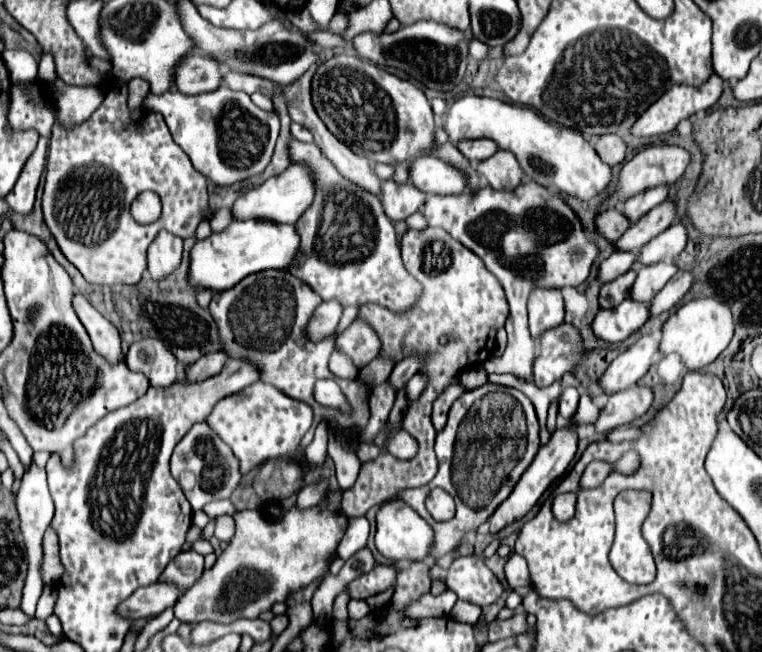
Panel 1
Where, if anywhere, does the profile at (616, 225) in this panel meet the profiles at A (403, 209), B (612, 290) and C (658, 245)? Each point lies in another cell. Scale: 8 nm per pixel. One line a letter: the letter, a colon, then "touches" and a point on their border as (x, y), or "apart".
A: apart
B: apart
C: apart

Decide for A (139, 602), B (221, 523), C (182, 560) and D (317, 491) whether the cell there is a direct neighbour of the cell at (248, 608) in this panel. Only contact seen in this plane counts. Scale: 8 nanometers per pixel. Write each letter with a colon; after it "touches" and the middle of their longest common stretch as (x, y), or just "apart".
A: touches (180, 598)
B: touches (234, 529)
C: touches (197, 581)
D: touches (305, 509)

